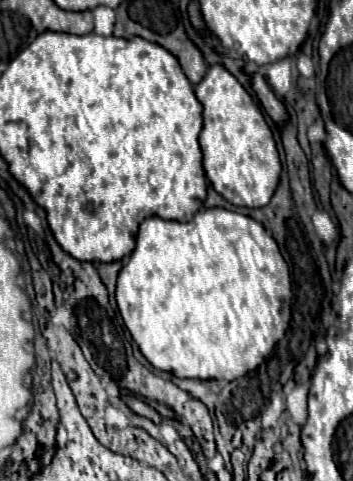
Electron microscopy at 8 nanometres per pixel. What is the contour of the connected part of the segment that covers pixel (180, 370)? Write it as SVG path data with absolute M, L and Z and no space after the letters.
M203 208L193 216L189 222L177 222L177 220L163 220L163 218L147 218L141 222L139 232L137 232L137 246L131 252L127 264L119 272L117 280L117 308L119 314L131 332L133 340L137 342L141 354L157 368L171 372L177 378L197 378L197 380L227 380L231 382L233 378L239 378L241 374L247 374L249 370L255 370L259 364L267 360L275 350L275 344L283 340L285 332L290 327L292 316L291 302L291 276L277 242L273 244L273 238L265 232L265 228L255 222L249 216L243 216L239 212L231 212L225 208Z

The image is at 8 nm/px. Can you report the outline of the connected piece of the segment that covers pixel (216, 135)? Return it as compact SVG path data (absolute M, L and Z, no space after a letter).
M215 64L195 86L195 96L203 106L203 130L199 144L203 168L213 190L233 206L259 208L269 204L281 174L281 162L273 134L249 92L223 66Z

